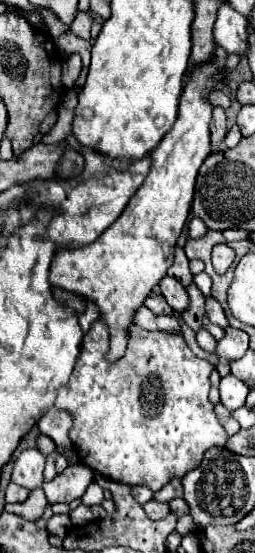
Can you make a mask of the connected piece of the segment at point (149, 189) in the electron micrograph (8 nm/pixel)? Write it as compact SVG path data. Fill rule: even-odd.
M215 58L189 70L189 78L181 94L177 122L165 134L159 146L149 152L149 174L125 206L123 214L95 242L81 248L63 248L51 262L49 280L53 286L71 290L87 300L97 302L101 318L107 322L111 332L111 350L107 354L109 360L117 360L125 352L125 330L133 322L135 308L145 302L153 286L159 284L173 262L175 242L181 236L191 210L197 172L211 154L209 124L213 120L213 104L209 94L223 90L221 86L225 84L225 68L219 66Z

